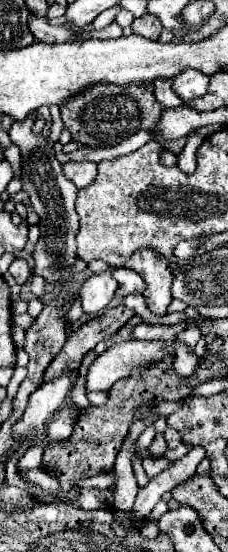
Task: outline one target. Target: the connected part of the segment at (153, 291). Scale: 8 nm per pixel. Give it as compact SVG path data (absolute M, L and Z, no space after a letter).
M141 248L125 262L125 268L135 270L145 280L147 288L145 288L143 296L145 296L147 308L155 316L165 316L167 306L173 300L173 296L171 296L173 274L167 266L167 260L161 258L159 254L155 254L151 248Z

